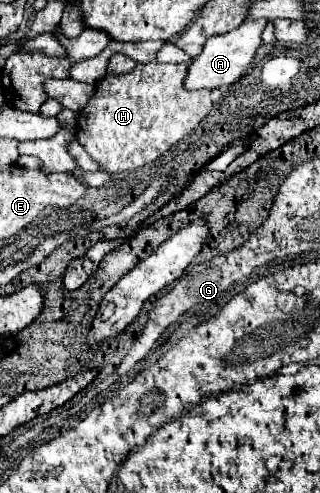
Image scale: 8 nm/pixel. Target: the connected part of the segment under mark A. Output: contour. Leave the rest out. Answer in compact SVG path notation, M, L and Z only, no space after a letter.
M246 19L238 29L224 33L224 35L214 35L206 41L204 51L192 61L192 67L188 67L188 75L184 79L184 87L188 91L196 89L220 89L236 83L242 75L242 69L250 65L250 61L256 55L256 49L260 47L262 31L266 27L266 19Z

